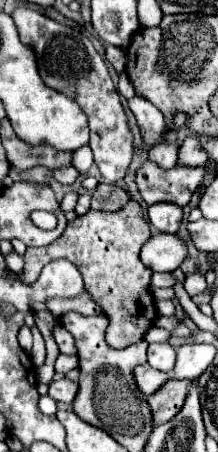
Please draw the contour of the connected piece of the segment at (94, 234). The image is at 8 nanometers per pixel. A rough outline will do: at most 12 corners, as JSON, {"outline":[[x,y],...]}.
{"outline":[[136,201],[90,209],[28,249],[24,283],[72,261],[110,319],[108,345],[140,341],[158,317],[140,261],[150,227]]}

